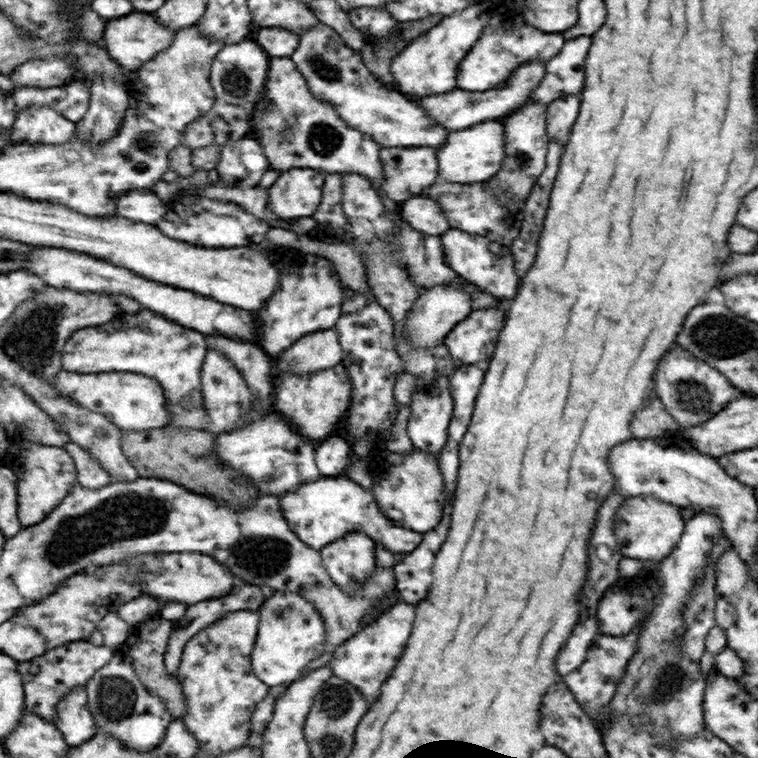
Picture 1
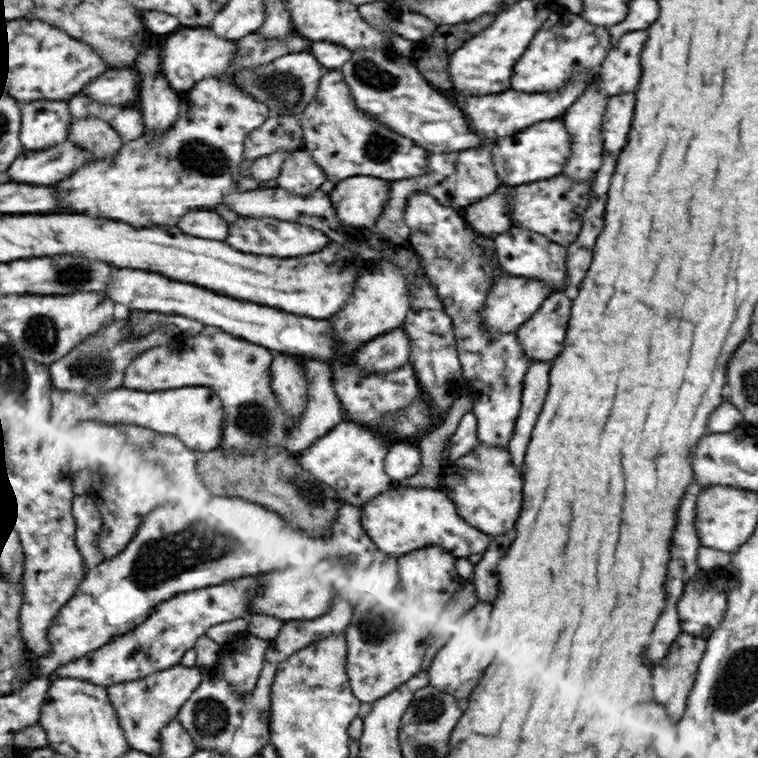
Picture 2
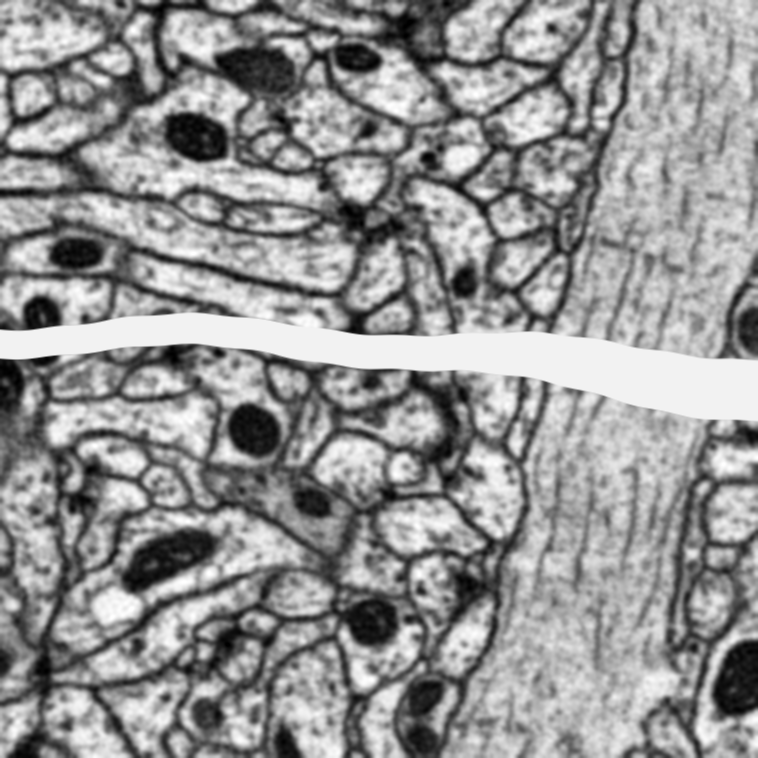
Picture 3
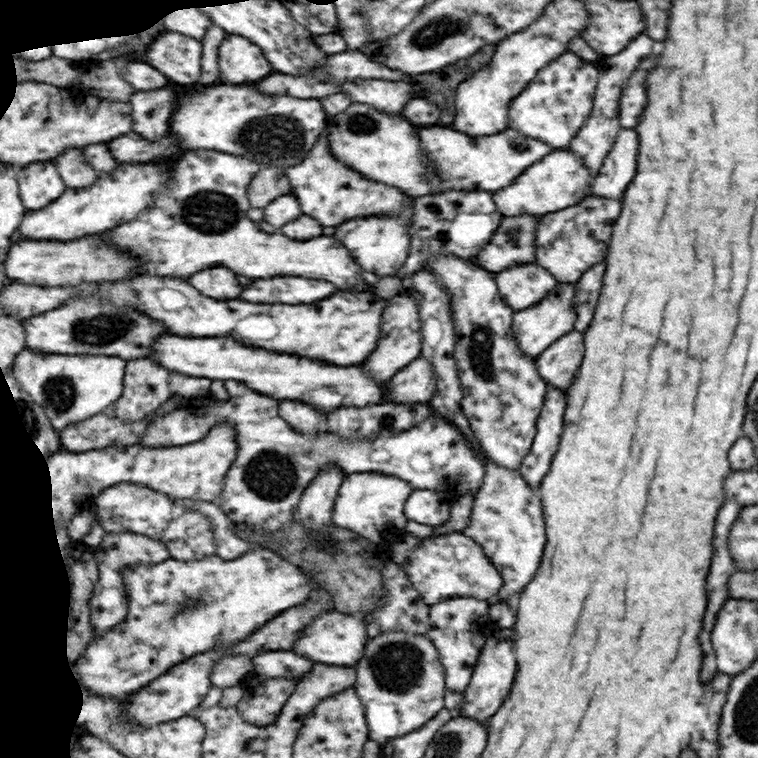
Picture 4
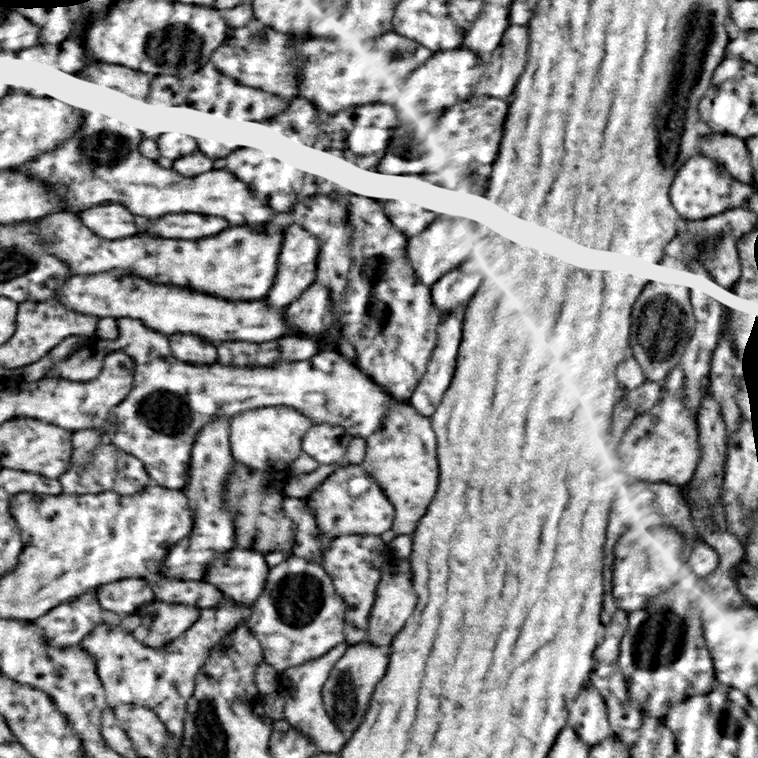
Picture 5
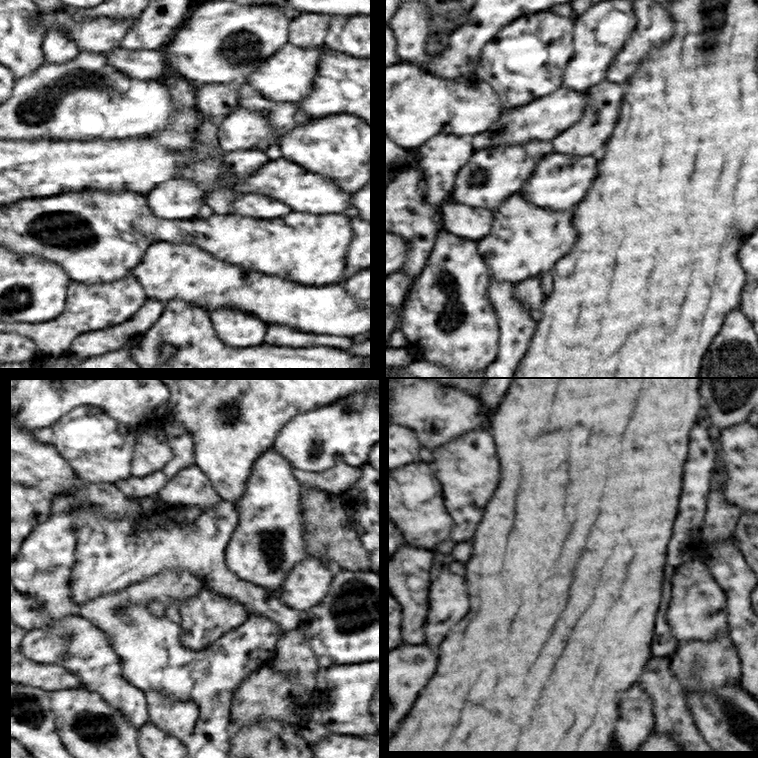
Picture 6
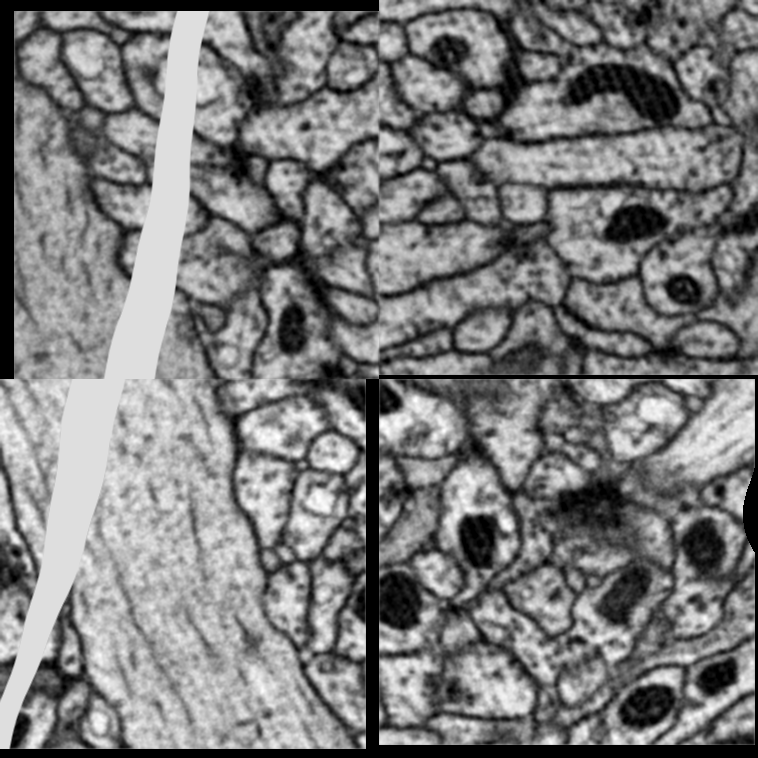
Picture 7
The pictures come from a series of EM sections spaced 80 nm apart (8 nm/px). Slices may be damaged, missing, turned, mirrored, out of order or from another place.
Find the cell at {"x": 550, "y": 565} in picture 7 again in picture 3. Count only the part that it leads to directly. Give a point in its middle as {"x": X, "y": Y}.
{"x": 241, "y": 657}

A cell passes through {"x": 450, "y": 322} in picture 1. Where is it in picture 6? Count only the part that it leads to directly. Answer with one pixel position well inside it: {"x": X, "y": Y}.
{"x": 524, "y": 241}

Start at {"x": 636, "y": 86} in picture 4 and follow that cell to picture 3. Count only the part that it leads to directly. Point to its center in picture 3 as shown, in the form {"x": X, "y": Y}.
{"x": 615, "y": 43}

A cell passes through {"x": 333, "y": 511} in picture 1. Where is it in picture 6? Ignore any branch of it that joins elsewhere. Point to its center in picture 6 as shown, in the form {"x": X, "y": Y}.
{"x": 412, "y": 497}

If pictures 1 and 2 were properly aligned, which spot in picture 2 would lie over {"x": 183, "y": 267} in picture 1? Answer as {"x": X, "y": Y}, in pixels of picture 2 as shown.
{"x": 243, "y": 281}

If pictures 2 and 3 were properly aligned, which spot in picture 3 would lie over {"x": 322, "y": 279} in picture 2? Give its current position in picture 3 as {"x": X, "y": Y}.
{"x": 315, "y": 258}

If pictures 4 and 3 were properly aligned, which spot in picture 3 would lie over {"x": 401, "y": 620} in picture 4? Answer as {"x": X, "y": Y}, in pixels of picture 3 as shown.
{"x": 383, "y": 576}

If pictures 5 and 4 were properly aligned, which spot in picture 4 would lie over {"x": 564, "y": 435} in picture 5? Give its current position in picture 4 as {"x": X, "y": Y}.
{"x": 671, "y": 503}

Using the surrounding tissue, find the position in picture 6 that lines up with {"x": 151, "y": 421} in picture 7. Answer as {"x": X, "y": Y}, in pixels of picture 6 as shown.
{"x": 583, "y": 402}

